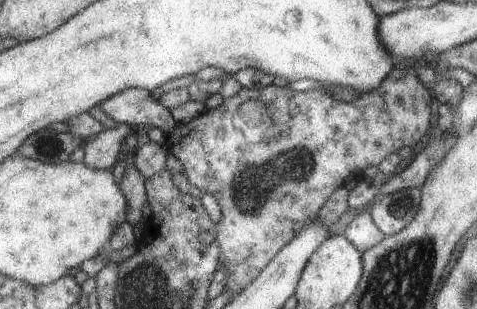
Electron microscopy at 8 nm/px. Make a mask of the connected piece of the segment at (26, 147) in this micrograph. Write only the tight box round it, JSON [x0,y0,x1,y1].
[19,129,85,163]

